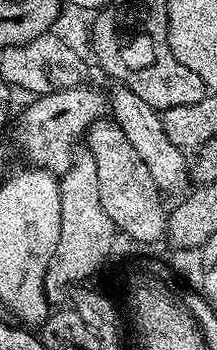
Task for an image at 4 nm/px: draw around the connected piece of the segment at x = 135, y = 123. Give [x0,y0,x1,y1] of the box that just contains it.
[109,83,189,194]

